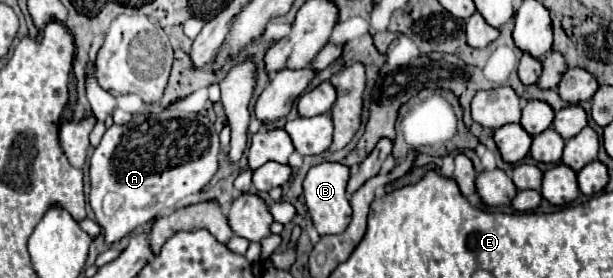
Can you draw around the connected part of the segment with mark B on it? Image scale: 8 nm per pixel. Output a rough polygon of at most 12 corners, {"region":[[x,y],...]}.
{"region":[[312,166],[304,202],[320,236],[350,224],[350,168]]}

